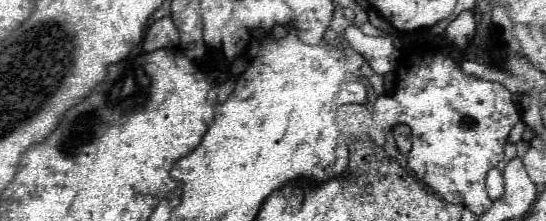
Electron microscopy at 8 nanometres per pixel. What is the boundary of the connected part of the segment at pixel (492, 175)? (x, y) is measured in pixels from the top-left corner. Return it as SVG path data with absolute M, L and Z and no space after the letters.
M496 167L486 177L486 189L488 189L488 197L492 201L500 199L502 193L504 193L504 179L502 179L502 175L500 175L500 171Z

